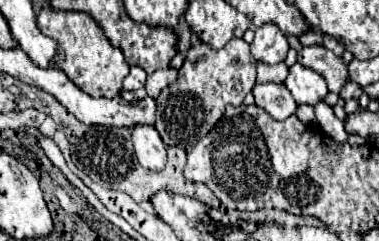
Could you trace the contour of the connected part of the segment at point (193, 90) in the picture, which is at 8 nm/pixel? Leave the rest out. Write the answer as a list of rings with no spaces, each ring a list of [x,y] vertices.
[[[243,39],[229,41],[223,49],[215,51],[205,43],[193,43],[187,51],[183,67],[177,73],[177,81],[165,87],[157,101],[157,123],[165,145],[191,147],[203,139],[215,123],[223,117],[229,101],[243,103],[245,95],[251,93],[255,85],[255,59],[249,53],[249,43]]]

